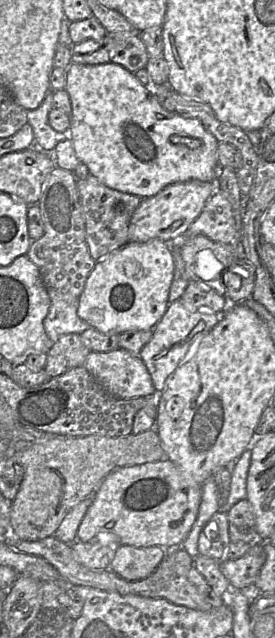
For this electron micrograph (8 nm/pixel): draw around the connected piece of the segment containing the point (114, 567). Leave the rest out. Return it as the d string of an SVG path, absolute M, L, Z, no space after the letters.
M120 545L109 569L126 581L139 581L151 575L164 557L165 549L163 547Z

